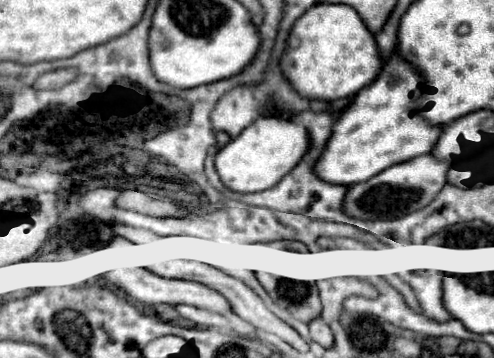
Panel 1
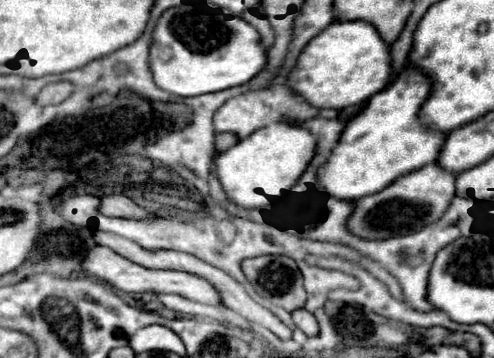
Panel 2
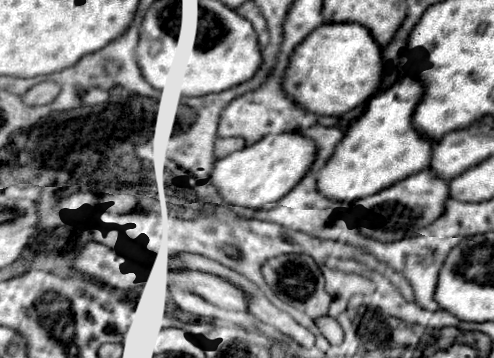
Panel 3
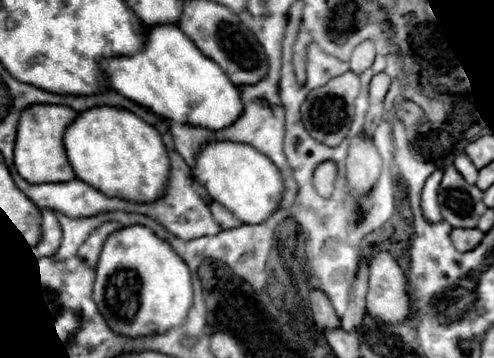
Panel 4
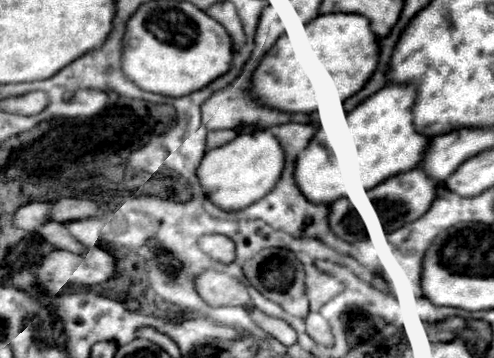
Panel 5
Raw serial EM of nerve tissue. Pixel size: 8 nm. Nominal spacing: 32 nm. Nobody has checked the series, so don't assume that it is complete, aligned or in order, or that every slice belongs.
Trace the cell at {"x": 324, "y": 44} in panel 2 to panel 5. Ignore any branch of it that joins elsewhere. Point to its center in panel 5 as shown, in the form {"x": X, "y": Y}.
{"x": 329, "y": 60}

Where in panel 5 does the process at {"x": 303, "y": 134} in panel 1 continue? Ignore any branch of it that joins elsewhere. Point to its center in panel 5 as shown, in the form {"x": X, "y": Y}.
{"x": 243, "y": 172}

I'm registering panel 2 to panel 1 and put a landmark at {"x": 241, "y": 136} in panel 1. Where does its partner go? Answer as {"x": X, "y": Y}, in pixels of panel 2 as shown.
{"x": 249, "y": 138}

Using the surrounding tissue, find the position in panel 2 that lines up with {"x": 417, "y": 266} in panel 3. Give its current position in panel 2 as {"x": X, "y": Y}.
{"x": 403, "y": 265}

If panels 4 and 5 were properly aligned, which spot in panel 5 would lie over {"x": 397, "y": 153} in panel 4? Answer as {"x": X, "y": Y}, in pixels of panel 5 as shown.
{"x": 212, "y": 323}

